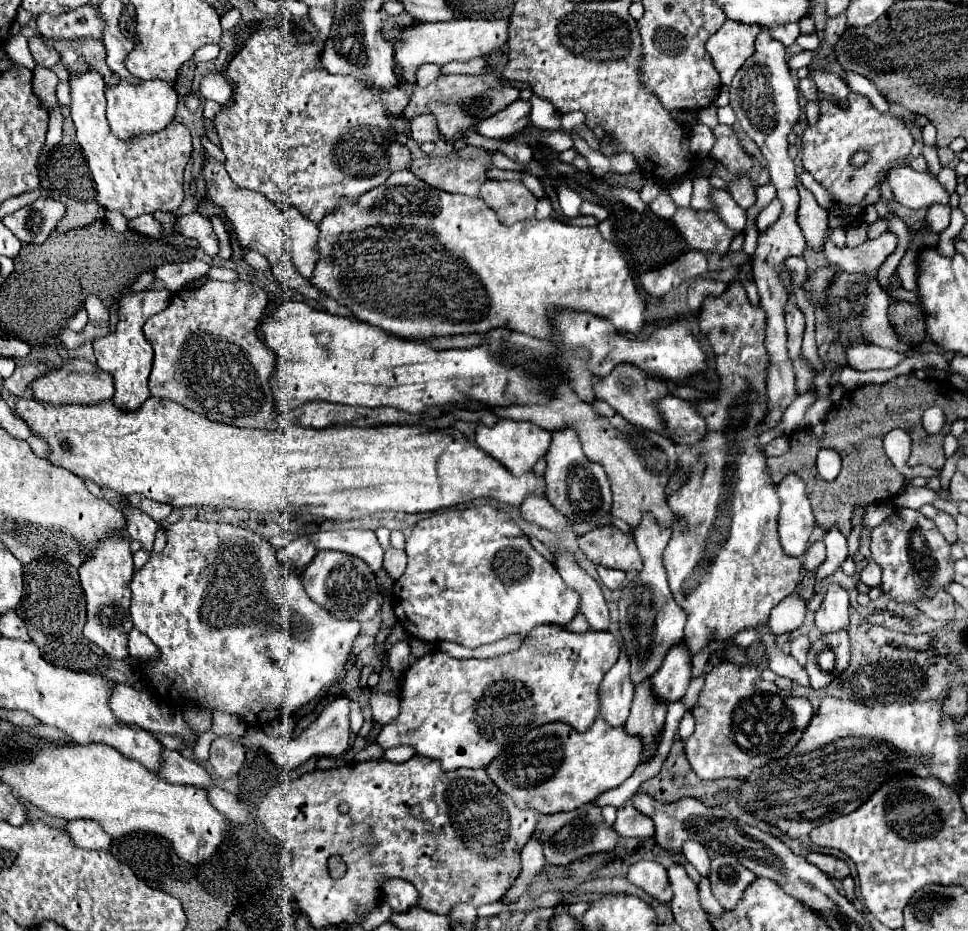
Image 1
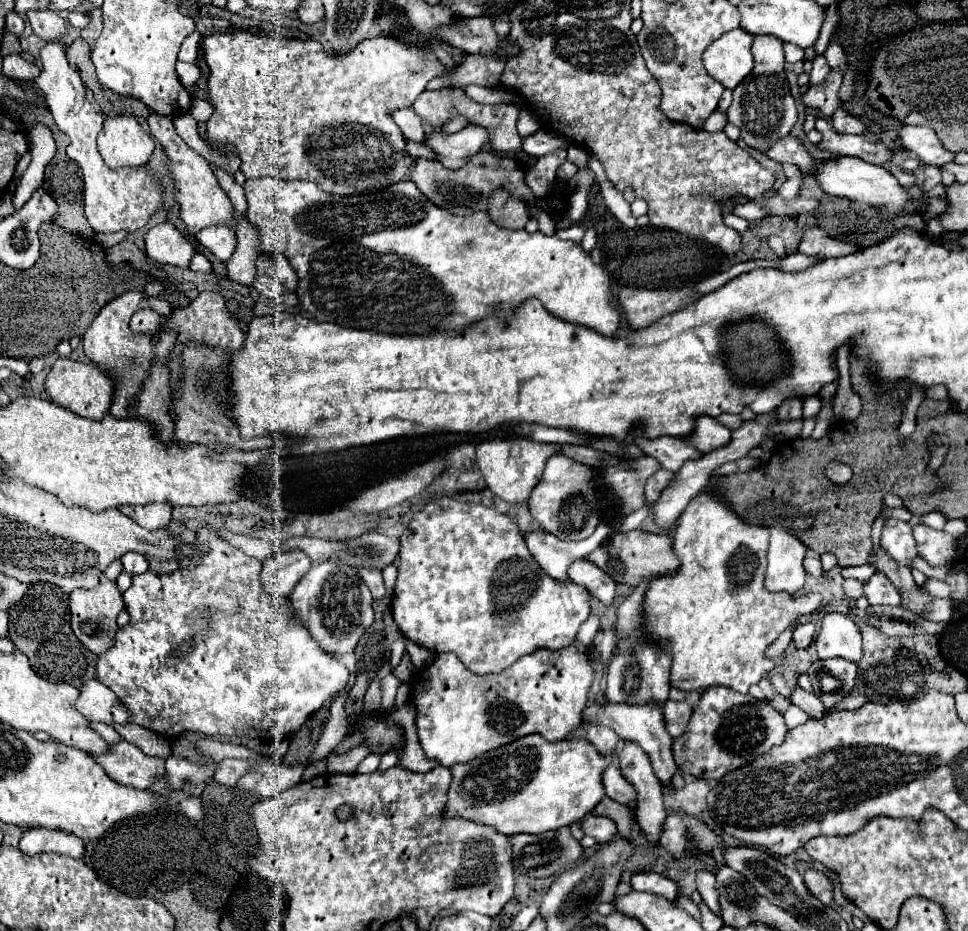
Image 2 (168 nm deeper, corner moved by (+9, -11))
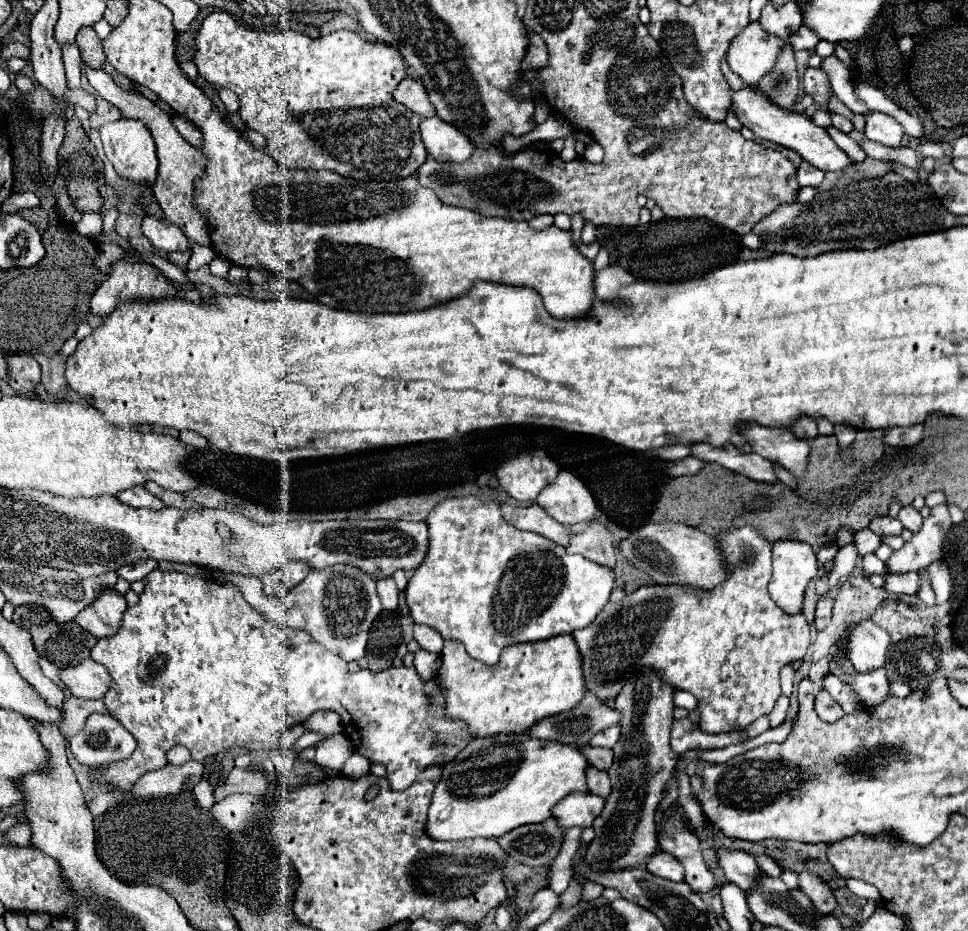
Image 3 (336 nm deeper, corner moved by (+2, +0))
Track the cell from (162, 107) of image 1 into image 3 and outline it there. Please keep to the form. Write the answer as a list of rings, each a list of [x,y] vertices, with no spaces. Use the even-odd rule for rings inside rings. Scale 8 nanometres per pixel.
[[[116,120],[110,124],[104,124],[100,128],[100,138],[104,144],[104,154],[112,162],[114,170],[118,176],[140,184],[140,186],[150,186],[156,182],[156,168],[158,168],[158,158],[156,158],[156,144],[148,132],[148,128],[140,120]]]

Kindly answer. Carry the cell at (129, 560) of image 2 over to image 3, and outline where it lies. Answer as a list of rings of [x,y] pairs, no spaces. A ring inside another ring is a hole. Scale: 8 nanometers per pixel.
[[[142,560],[142,562],[136,562],[136,564],[132,564],[132,566],[124,566],[124,568],[120,568],[116,574],[120,576],[120,578],[124,578],[126,582],[136,582],[136,580],[142,580],[144,576],[148,576],[154,568],[158,566],[158,562],[154,560]]]

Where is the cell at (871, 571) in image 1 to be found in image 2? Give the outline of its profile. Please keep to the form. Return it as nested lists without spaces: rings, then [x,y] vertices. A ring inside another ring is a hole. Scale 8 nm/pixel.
[[[875,571],[873,577],[863,583],[863,595],[867,597],[869,605],[899,605],[901,603],[901,597],[895,585],[879,571]]]

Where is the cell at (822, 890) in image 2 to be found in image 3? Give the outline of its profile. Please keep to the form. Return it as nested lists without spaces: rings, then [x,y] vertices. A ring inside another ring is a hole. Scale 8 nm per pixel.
[[[806,870],[800,872],[798,890],[804,892],[812,900],[814,908],[822,914],[832,914],[832,910],[836,908],[836,898],[834,898],[830,886]]]

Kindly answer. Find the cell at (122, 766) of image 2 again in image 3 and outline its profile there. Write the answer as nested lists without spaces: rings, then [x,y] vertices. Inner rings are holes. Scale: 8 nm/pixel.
[[[92,714],[84,728],[70,738],[70,750],[74,758],[88,766],[124,760],[134,752],[134,748],[134,736],[108,714]]]

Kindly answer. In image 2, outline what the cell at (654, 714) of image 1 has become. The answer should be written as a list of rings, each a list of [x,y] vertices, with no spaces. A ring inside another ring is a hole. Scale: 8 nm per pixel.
[[[623,741],[623,745],[617,749],[617,765],[623,777],[637,789],[637,821],[649,839],[655,843],[661,835],[663,819],[667,817],[667,811],[663,807],[663,795],[661,785],[657,783],[657,775],[653,775],[653,767],[649,763],[649,757],[637,743]]]

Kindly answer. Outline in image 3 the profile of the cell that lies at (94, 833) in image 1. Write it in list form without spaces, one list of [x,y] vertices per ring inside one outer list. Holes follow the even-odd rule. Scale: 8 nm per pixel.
[[[18,822],[18,824],[14,824],[12,828],[8,828],[4,832],[4,838],[14,846],[28,846],[30,844],[30,836],[32,836],[32,832],[30,832],[30,824],[28,822]]]

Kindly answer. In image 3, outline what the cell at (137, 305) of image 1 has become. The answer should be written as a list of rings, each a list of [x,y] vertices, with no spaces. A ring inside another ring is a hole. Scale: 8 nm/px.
[[[118,260],[110,264],[112,270],[108,278],[96,288],[96,292],[90,298],[90,312],[108,316],[120,300],[132,300],[132,298],[142,298],[142,300],[154,300],[154,298],[166,298],[166,296],[176,296],[176,298],[186,298],[192,302],[200,302],[200,292],[194,288],[176,288],[156,266],[146,264],[146,262],[134,262],[134,260]]]

